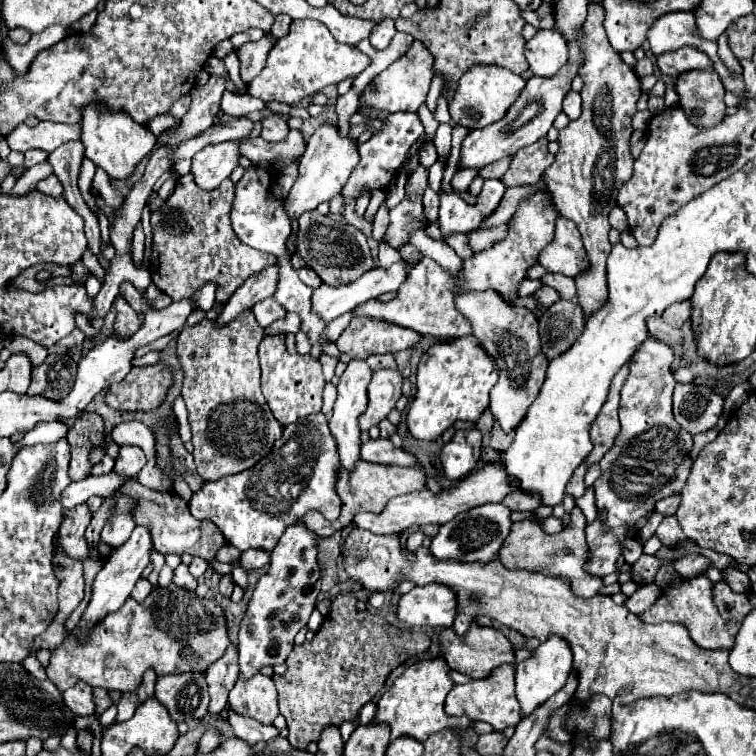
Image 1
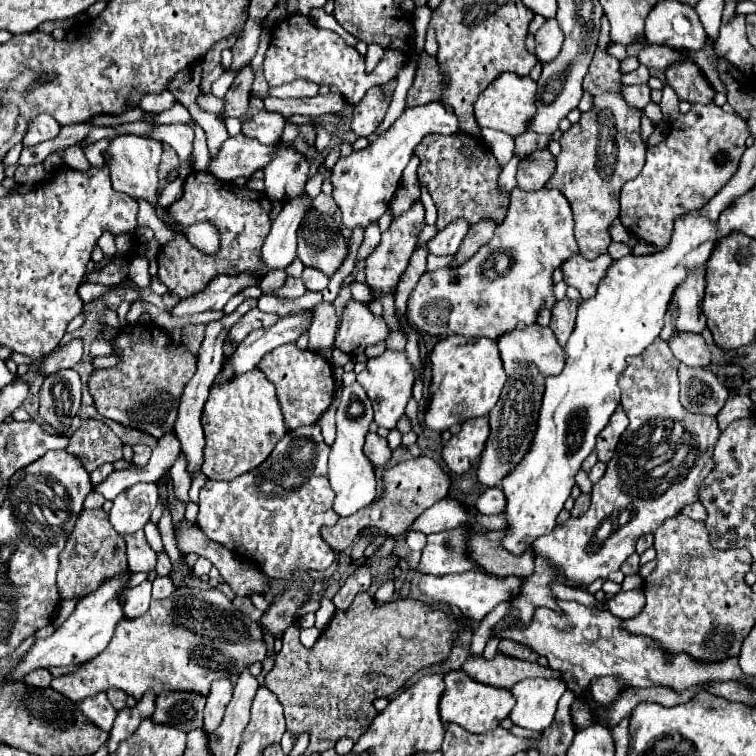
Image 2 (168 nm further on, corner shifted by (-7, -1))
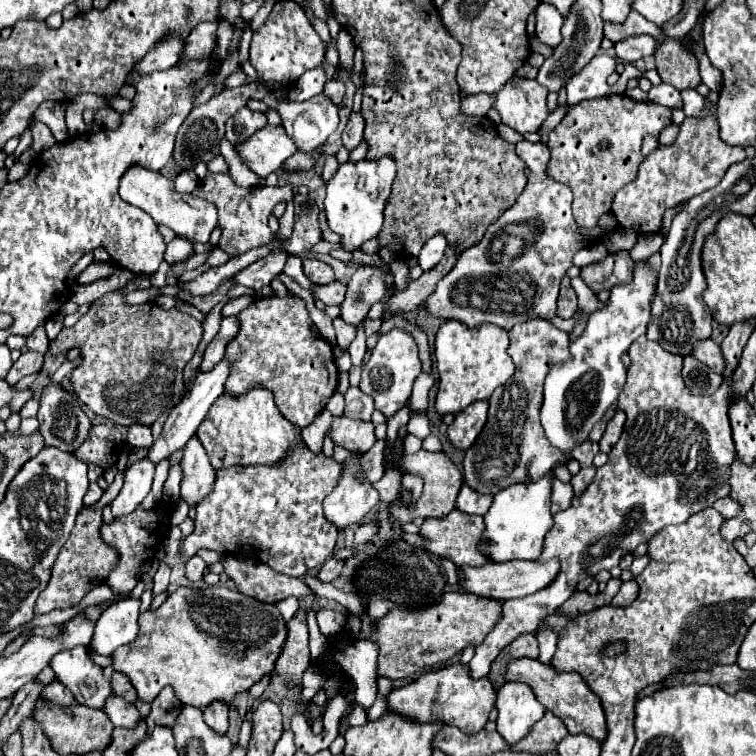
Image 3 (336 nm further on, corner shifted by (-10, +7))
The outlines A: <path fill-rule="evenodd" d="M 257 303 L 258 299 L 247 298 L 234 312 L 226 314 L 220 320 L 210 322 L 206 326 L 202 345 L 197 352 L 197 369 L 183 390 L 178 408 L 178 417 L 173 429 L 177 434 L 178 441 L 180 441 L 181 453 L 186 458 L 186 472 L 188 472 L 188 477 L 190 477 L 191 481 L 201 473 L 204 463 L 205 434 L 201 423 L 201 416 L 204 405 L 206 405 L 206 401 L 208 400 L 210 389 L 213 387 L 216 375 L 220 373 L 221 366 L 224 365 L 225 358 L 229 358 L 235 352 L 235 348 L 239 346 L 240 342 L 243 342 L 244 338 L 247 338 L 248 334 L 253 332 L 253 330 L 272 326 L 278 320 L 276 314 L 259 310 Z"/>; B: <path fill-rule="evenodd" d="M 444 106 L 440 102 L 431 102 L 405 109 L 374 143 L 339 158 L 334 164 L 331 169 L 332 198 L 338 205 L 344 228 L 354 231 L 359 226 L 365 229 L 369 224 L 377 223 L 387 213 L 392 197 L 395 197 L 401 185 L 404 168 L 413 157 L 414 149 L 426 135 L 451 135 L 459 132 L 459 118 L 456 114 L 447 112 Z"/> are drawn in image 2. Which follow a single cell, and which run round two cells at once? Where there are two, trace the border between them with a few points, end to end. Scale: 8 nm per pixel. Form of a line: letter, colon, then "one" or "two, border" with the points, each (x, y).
A: two, border (257, 307), (250, 309), (227, 332), (222, 345), (222, 354), (225, 357)
B: one

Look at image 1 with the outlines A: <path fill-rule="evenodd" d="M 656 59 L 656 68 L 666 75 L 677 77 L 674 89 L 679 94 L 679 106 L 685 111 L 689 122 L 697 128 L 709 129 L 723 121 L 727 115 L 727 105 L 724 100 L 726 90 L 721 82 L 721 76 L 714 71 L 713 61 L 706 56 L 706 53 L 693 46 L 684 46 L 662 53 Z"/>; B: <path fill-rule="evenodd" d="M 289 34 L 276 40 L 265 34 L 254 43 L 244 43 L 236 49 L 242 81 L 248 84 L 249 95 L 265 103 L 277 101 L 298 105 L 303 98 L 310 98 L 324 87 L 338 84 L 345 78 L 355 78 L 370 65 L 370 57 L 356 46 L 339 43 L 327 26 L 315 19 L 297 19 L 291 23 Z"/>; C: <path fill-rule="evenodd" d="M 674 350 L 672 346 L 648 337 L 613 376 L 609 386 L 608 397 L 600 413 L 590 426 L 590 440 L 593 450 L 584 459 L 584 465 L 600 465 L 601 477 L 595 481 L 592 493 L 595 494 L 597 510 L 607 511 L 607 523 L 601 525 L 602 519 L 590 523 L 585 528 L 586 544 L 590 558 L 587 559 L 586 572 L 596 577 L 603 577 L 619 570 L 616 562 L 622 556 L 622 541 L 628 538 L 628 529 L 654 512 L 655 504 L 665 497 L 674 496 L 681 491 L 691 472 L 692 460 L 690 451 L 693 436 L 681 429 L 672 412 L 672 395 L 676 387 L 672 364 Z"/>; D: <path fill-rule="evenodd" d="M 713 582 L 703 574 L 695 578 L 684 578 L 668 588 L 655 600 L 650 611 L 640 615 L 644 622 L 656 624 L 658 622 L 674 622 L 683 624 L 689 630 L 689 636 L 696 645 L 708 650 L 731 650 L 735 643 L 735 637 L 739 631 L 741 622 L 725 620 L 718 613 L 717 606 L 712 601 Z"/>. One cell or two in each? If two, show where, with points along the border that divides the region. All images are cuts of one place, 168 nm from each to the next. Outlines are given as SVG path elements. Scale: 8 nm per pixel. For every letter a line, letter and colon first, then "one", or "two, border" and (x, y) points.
A: two, border (713, 70), (693, 69), (676, 76)
B: two, border (276, 40), (268, 51), (264, 66), (248, 84)
C: two, border (630, 362), (628, 373), (619, 394), (617, 407), (619, 430), (599, 463)
D: one

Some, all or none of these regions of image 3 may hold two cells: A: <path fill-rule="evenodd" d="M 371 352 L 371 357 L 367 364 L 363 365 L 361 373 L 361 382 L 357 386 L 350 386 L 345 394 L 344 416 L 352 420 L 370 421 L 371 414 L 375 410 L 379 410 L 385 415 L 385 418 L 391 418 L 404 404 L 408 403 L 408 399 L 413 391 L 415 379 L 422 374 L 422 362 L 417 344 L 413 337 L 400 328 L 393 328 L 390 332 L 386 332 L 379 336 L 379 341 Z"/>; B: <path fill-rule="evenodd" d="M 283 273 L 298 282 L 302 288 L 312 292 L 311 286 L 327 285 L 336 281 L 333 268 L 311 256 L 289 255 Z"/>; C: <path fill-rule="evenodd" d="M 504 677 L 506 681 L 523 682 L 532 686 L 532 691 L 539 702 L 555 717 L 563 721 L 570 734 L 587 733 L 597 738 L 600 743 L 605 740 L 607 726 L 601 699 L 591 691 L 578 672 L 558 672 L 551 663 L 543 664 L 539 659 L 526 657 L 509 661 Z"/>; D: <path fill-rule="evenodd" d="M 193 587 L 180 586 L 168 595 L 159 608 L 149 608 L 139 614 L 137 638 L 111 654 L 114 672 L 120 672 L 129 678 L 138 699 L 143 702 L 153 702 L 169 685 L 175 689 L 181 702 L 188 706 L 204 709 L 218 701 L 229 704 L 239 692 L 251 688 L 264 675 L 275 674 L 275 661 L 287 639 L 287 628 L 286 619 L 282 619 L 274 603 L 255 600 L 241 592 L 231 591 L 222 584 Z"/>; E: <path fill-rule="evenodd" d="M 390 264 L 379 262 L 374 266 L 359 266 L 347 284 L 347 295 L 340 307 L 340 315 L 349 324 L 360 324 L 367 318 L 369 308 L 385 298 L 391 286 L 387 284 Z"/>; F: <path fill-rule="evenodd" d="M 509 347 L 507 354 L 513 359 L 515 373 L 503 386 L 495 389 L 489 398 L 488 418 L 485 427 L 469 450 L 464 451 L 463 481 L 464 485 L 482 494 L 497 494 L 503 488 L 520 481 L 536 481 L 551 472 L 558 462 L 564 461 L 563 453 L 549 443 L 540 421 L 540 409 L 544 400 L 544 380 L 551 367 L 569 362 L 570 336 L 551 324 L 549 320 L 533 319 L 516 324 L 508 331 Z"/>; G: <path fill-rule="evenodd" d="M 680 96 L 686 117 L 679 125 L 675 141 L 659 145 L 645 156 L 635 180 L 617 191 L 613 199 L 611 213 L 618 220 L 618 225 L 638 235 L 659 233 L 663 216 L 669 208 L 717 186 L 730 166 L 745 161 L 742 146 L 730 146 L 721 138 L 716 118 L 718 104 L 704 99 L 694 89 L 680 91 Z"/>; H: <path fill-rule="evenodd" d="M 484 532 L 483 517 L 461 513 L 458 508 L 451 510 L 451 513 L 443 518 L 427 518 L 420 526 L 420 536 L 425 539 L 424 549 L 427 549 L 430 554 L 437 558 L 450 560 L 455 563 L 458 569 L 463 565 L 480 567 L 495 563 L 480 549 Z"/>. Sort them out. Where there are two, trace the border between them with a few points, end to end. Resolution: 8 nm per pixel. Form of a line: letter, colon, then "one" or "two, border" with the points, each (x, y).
A: two, border (358, 386), (372, 398), (376, 408)
B: two, border (303, 257), (302, 272), (315, 284)
C: one
D: one
E: one
F: one
G: two, border (704, 99), (702, 114), (697, 117), (686, 117)
H: one

